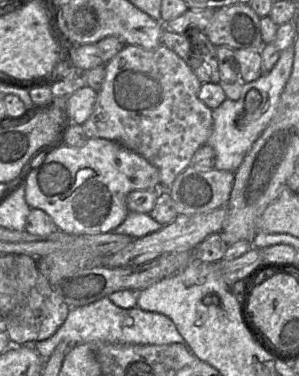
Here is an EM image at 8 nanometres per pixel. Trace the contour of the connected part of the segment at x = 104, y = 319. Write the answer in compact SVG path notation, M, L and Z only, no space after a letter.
M108 296L85 306L70 308L66 320L58 330L51 337L36 342L33 347L41 358L46 360L62 341L73 345L100 343L169 345L177 343L183 345L187 352L192 353L169 317L156 312L144 311L137 306L130 309L120 308L113 304Z

